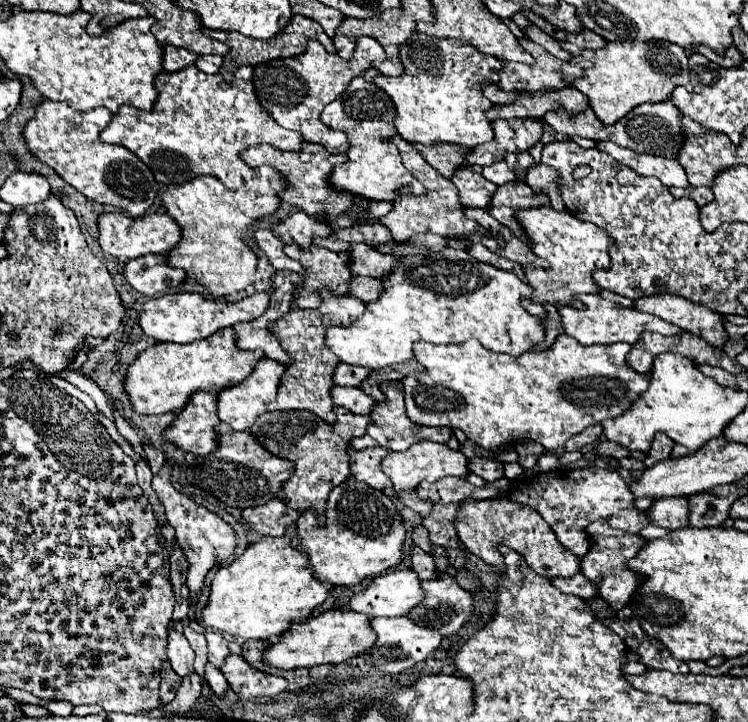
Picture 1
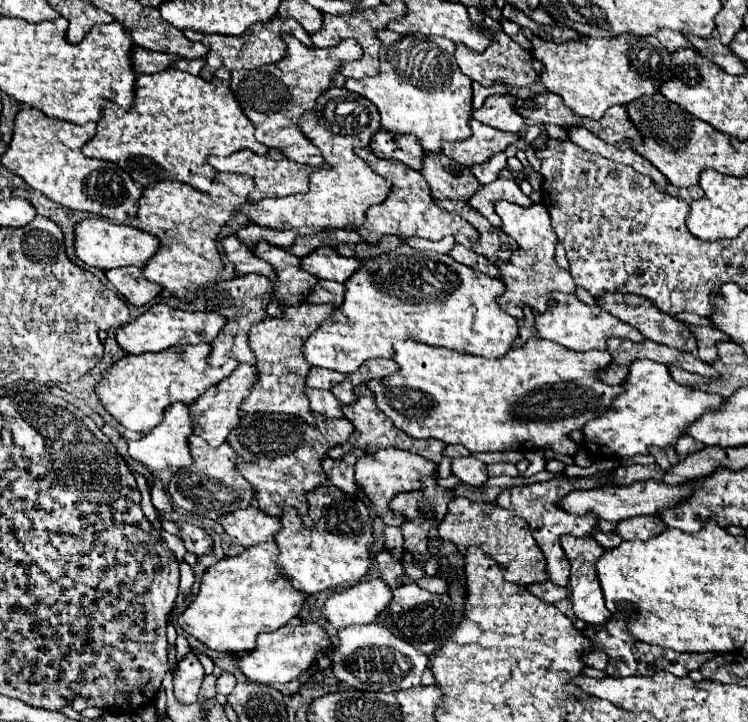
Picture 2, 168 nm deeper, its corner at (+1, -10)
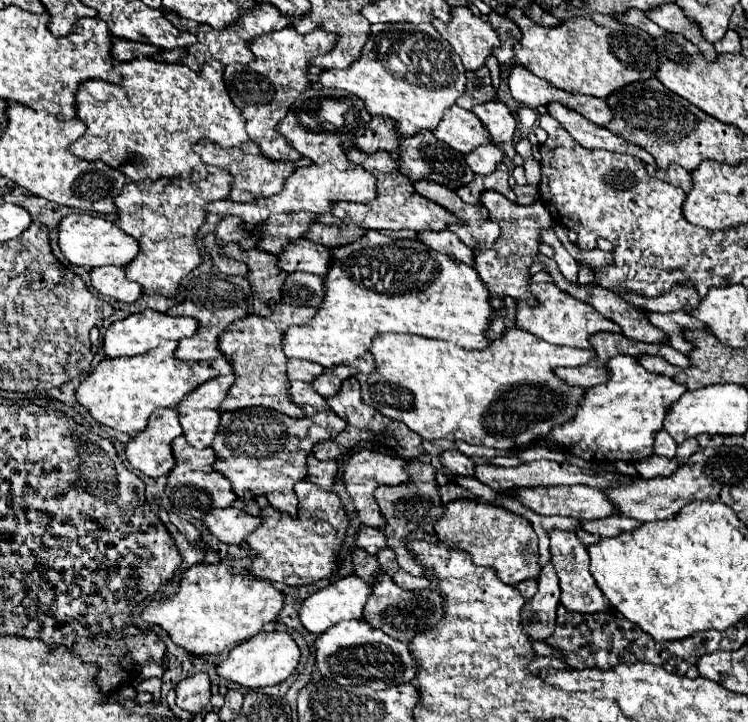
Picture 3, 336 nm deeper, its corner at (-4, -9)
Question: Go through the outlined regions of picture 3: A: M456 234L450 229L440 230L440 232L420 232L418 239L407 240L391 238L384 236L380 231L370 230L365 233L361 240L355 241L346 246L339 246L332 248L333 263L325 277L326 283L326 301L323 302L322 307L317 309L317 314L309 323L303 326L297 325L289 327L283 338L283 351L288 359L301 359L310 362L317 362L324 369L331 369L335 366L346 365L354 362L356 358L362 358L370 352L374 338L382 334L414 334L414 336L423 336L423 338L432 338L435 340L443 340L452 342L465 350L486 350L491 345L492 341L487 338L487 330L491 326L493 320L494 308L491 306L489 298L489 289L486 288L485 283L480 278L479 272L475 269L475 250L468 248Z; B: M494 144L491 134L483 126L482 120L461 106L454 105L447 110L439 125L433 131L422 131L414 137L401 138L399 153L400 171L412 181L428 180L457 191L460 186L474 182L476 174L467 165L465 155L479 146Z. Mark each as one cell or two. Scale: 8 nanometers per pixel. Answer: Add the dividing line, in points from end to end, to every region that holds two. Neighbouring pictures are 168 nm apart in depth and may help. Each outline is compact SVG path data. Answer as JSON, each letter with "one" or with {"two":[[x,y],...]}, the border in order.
{"A":{"two":[[418,239],[427,246],[474,267]]},"B":{"two":[[433,131],[432,133],[438,139],[441,139],[464,155]]}}

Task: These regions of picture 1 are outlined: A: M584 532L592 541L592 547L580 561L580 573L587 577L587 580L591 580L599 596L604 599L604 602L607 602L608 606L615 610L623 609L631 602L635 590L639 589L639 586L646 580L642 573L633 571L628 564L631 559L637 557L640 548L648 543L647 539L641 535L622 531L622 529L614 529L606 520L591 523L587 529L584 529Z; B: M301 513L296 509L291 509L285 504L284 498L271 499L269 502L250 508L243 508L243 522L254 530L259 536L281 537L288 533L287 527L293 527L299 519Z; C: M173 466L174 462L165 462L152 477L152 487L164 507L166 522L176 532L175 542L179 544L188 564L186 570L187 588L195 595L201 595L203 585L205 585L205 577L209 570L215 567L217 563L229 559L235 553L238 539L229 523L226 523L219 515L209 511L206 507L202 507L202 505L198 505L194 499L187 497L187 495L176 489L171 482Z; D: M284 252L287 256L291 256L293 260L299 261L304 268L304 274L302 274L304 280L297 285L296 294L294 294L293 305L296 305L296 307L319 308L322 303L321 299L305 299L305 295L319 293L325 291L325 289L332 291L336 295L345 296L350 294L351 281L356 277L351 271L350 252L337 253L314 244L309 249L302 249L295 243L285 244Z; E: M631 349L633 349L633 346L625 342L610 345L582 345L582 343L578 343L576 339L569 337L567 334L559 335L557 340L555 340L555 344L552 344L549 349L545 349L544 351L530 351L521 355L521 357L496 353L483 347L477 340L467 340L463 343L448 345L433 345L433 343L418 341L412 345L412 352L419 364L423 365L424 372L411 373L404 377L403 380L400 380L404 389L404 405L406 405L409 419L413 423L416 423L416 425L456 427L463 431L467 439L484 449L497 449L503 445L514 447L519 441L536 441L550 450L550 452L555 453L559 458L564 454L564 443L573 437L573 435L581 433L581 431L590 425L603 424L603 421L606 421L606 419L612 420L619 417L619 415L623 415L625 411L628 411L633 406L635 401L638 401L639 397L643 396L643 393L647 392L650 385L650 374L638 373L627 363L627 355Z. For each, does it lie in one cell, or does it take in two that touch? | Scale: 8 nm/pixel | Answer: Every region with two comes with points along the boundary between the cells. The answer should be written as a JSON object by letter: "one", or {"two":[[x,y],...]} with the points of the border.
{"A":"one","B":"one","C":"one","D":"one","E":"one"}

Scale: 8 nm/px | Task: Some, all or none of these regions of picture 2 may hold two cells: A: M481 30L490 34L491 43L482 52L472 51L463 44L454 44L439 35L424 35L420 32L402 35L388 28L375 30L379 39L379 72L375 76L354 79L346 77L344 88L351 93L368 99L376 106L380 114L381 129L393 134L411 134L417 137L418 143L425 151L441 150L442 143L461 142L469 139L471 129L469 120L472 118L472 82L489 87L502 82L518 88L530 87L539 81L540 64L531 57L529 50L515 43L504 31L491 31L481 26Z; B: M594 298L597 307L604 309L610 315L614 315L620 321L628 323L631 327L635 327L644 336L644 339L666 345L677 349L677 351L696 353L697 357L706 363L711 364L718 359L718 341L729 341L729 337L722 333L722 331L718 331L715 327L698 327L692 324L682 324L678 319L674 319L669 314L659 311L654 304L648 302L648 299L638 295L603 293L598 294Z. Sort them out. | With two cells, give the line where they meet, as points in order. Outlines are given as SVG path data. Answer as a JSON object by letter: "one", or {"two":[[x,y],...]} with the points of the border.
{"A":{"two":[[455,44],[454,56],[457,66],[472,81]]},"B":{"two":[[686,324],[685,326],[696,343],[696,352]]}}

